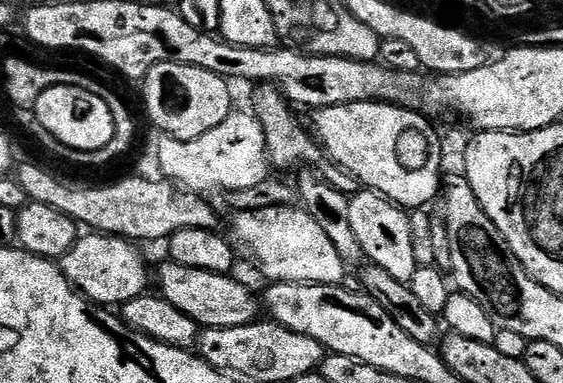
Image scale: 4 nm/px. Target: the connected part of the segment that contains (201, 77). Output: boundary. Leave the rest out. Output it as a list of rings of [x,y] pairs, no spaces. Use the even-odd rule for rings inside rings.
[[[165,61],[147,71],[141,82],[142,101],[150,121],[159,134],[175,137],[181,141],[200,139],[212,127],[220,127],[232,111],[230,105],[230,85],[227,78],[200,67],[181,65],[175,61]]]

